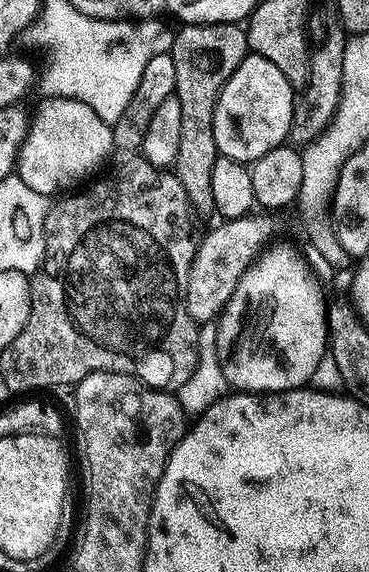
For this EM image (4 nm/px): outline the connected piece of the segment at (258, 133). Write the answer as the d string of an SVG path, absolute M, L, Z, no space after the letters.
M249 52L222 87L216 104L214 143L217 154L251 163L266 155L266 151L285 144L292 126L293 104L294 87L286 75L282 75L282 71L278 71L270 59L262 59L256 53Z

